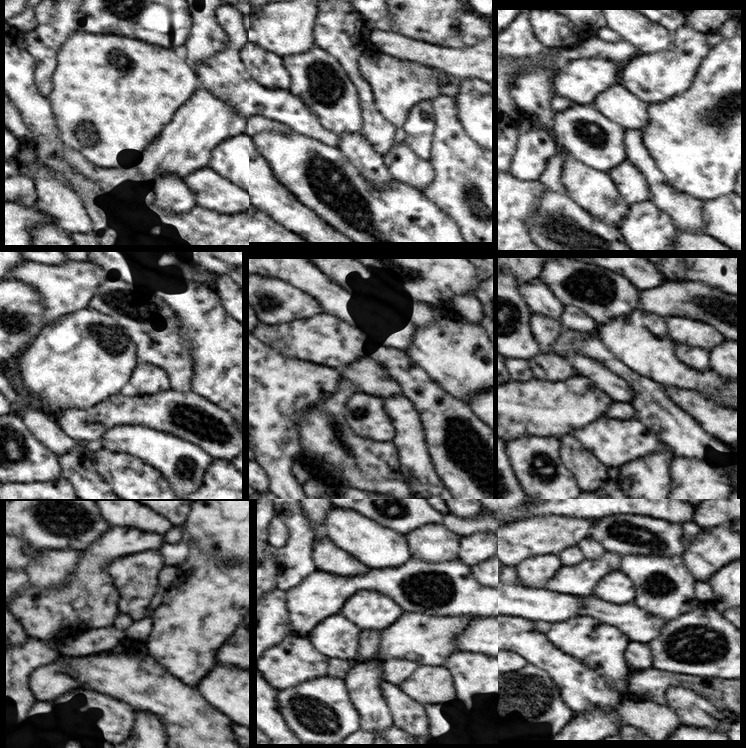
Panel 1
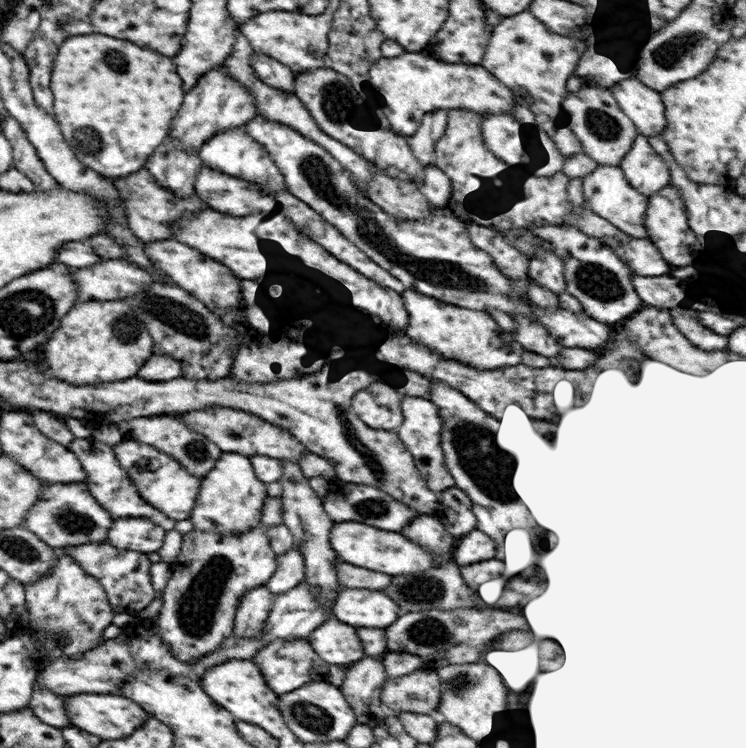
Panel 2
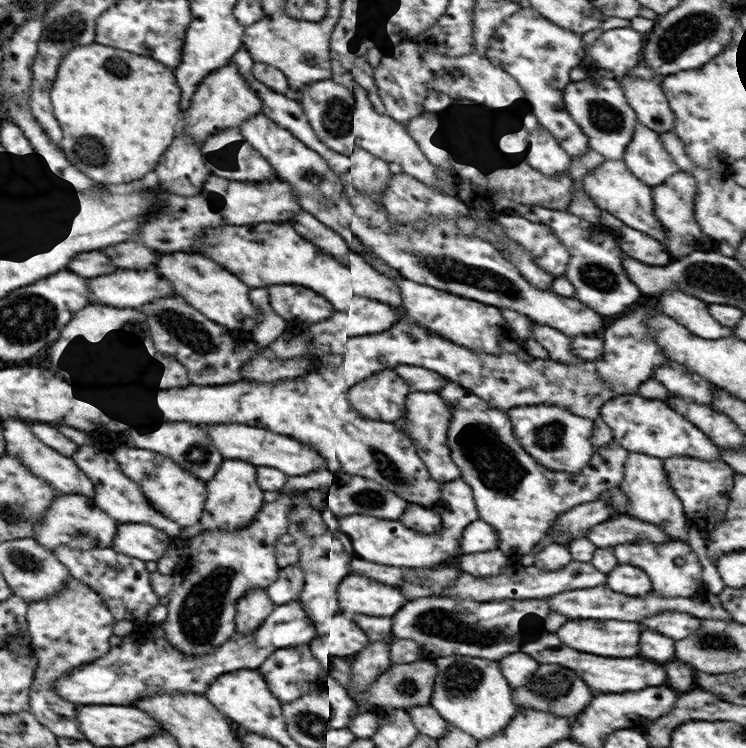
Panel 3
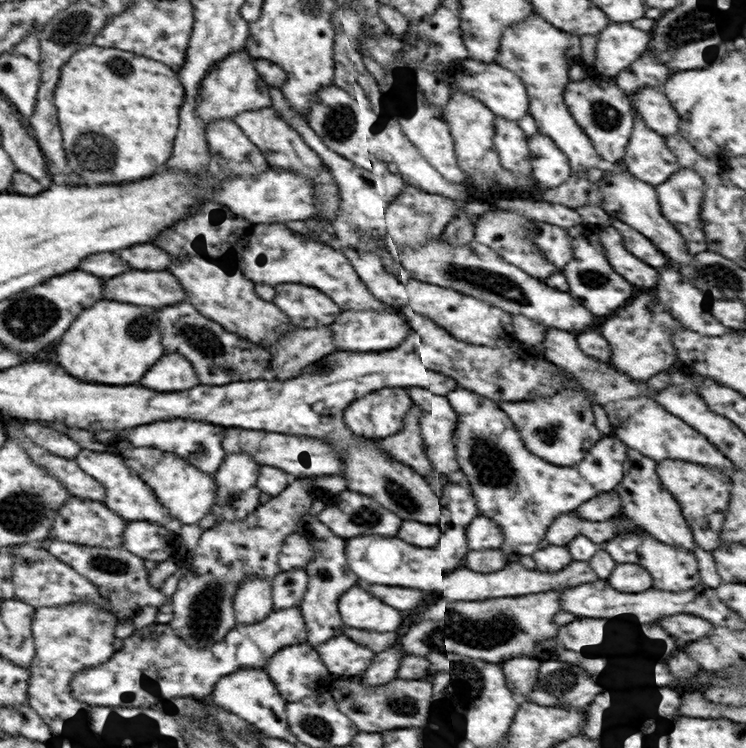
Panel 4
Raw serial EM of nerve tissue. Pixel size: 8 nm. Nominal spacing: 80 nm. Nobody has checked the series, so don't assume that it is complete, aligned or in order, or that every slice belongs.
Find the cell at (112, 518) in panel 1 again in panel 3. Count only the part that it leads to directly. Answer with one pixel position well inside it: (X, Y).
(115, 494)

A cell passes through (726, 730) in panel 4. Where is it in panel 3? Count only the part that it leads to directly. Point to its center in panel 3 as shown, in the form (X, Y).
(698, 747)

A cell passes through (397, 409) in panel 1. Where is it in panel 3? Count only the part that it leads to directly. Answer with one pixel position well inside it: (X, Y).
(427, 415)

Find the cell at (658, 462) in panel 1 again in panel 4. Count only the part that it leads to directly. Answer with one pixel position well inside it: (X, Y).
(644, 499)

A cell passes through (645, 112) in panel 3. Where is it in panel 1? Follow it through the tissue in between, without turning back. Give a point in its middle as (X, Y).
(618, 106)

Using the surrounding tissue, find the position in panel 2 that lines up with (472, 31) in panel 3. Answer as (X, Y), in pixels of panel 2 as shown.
(472, 40)

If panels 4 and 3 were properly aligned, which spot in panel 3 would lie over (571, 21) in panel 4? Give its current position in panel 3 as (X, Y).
(572, 22)

